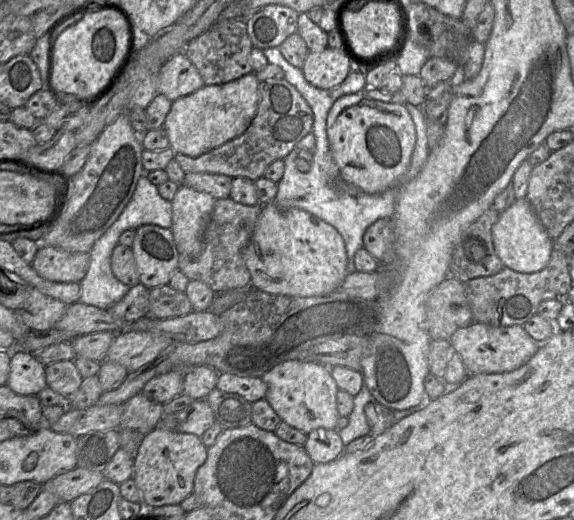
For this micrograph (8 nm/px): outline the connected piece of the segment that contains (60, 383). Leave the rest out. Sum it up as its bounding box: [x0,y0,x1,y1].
[46,360,83,400]

